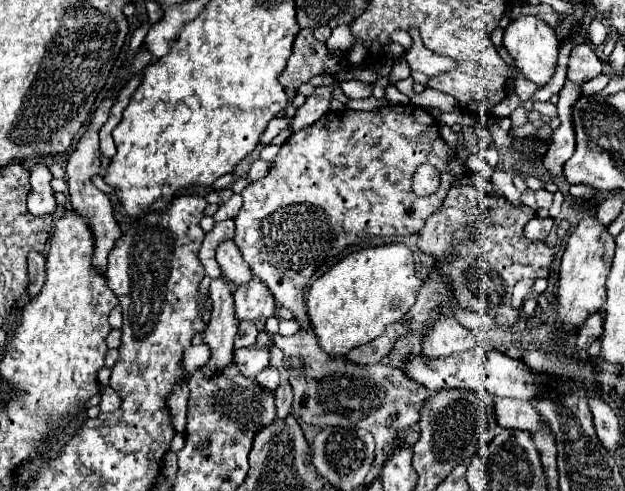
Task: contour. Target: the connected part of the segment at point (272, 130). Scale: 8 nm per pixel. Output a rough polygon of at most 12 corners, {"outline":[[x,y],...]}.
{"outline":[[275,117],[270,120],[259,144],[269,144],[292,118]]}

